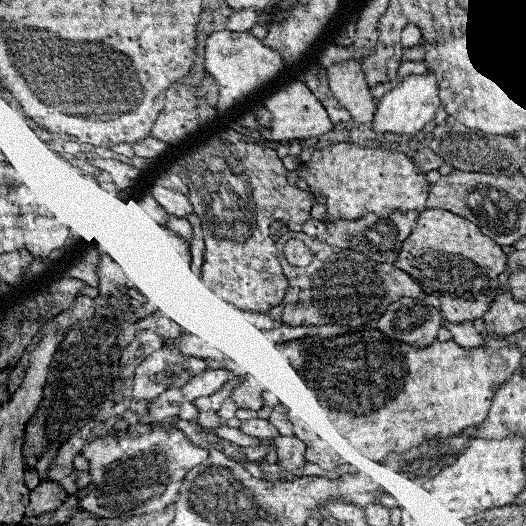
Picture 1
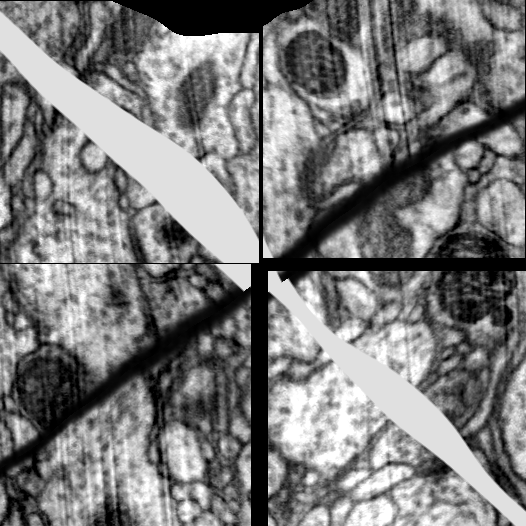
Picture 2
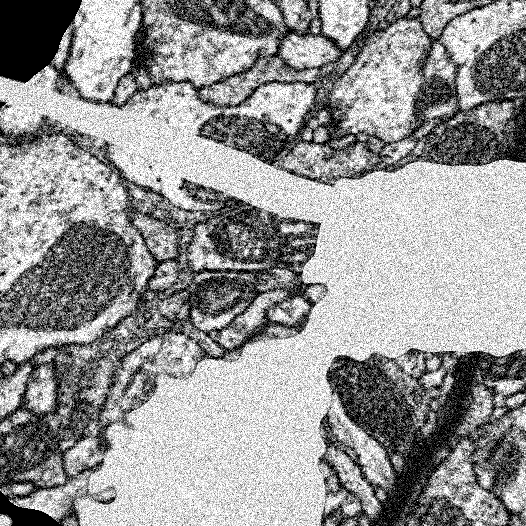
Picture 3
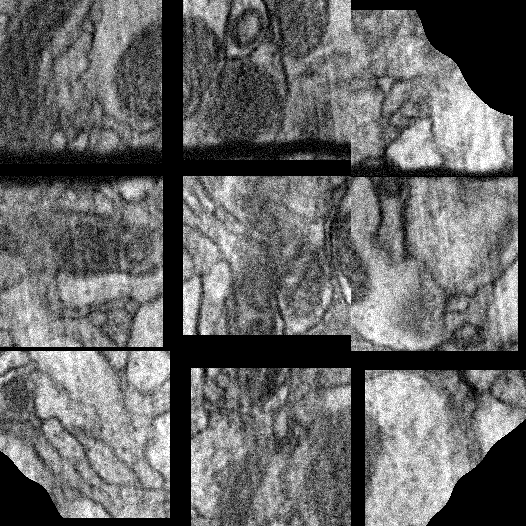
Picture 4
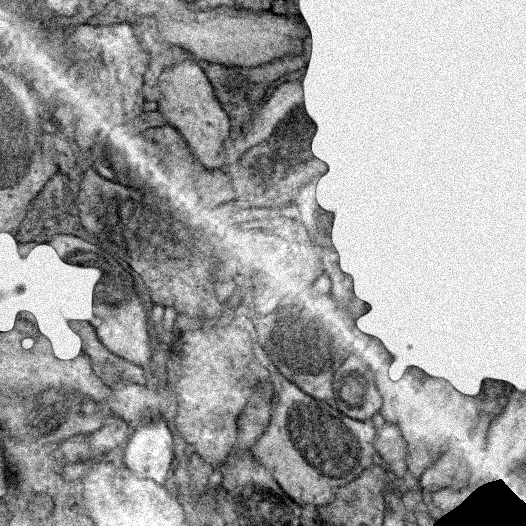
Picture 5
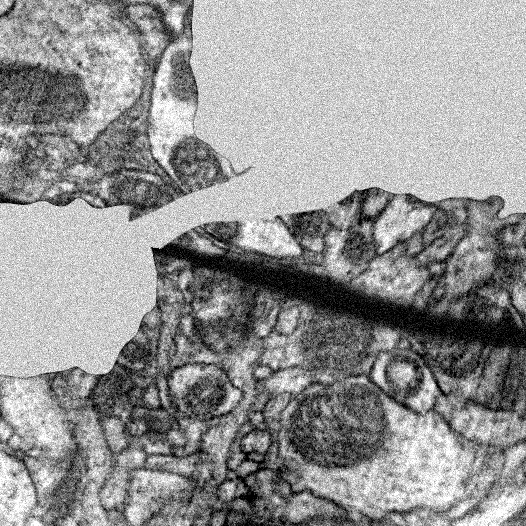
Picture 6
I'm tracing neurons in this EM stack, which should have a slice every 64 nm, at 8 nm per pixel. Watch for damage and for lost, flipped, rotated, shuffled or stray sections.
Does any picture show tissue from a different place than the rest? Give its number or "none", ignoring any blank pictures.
2

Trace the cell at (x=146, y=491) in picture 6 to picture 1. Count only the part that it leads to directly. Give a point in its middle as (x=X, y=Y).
(x=137, y=475)

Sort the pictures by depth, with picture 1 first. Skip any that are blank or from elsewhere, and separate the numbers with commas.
1, 3, 5, 4, 6

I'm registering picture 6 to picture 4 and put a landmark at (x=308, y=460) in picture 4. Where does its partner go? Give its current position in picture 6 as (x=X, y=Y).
(x=18, y=130)

